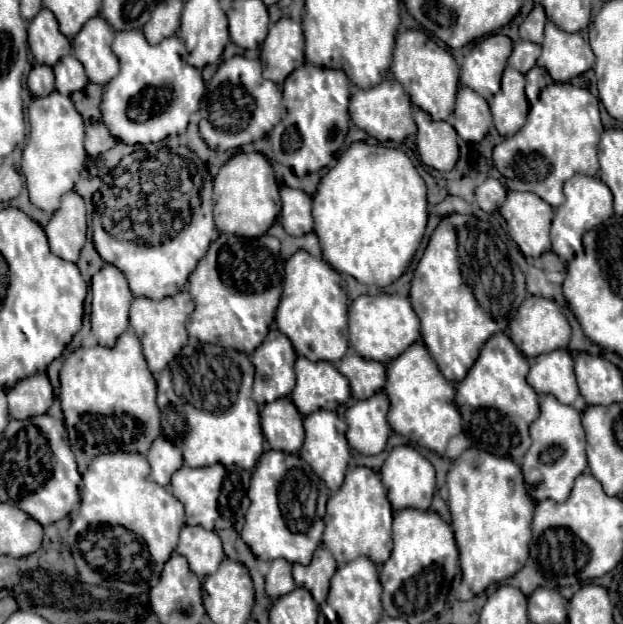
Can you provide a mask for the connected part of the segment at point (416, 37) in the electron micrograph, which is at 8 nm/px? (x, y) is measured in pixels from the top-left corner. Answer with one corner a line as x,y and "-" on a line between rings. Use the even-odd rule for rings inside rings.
405,30
397,36
391,72
405,86
411,102
431,114
431,118
447,120
447,116
453,112
455,94
459,90
459,66
451,52
437,46
425,32

